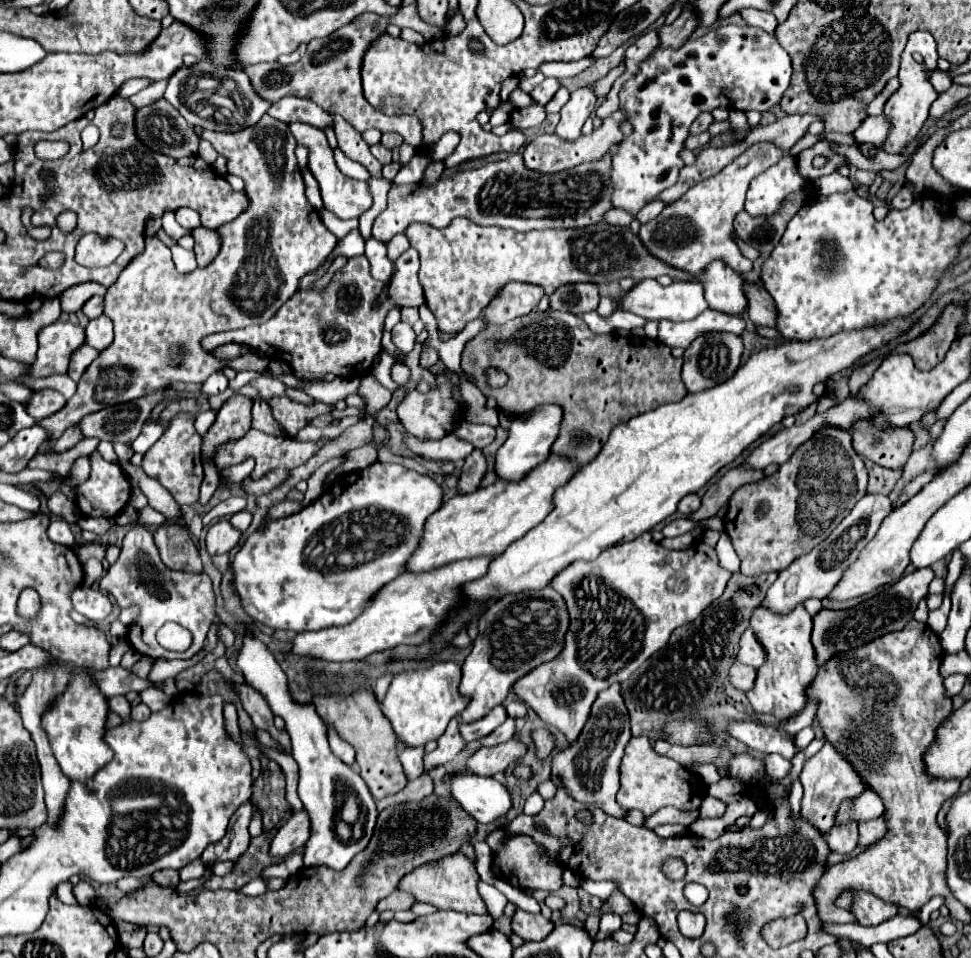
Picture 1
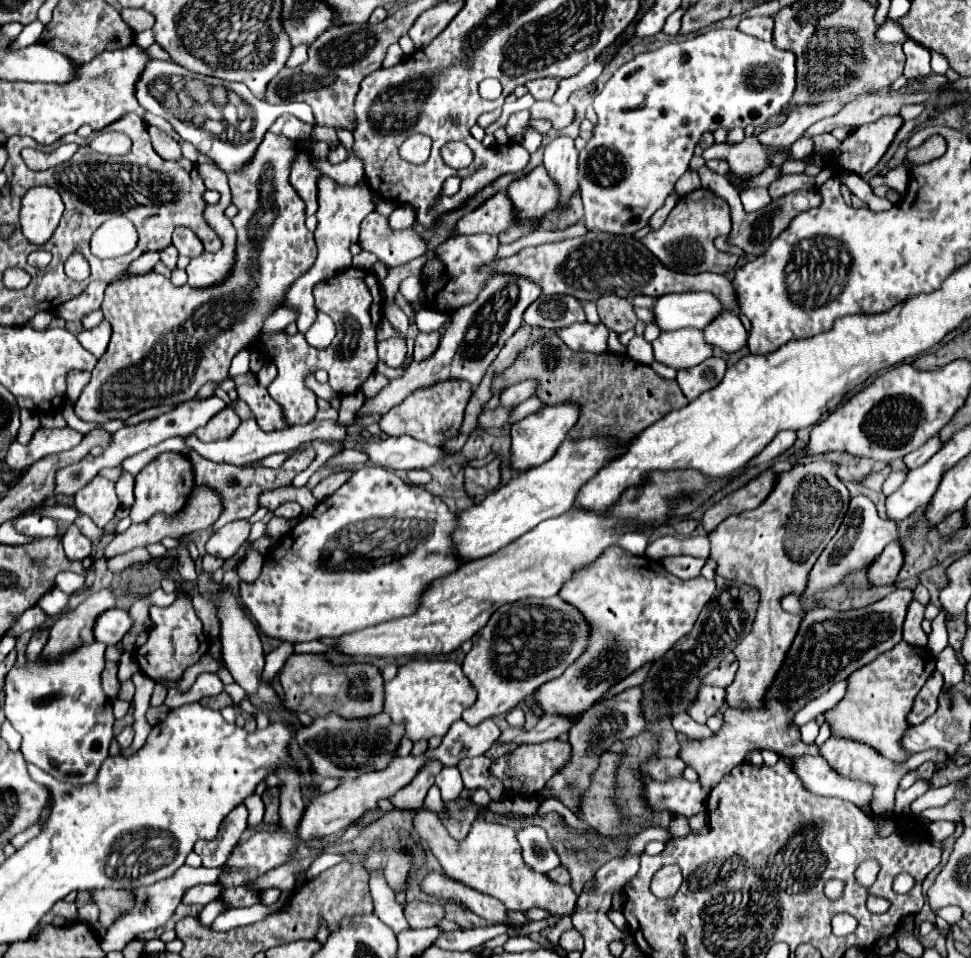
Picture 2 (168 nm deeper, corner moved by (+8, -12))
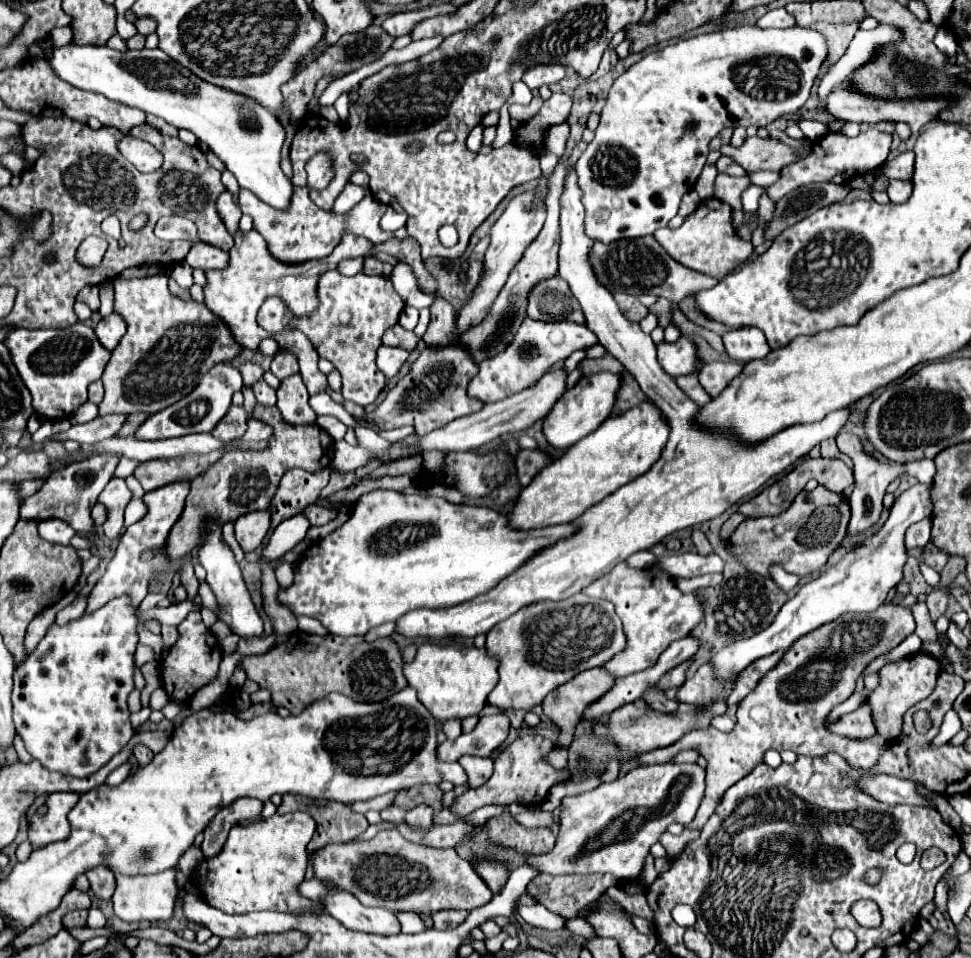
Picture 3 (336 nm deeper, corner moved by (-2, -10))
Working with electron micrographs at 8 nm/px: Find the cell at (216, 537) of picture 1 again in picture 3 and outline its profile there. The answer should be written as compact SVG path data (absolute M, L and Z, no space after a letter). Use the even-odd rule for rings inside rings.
M258 510L258 512L248 512L242 514L236 520L236 538L242 546L244 552L252 552L258 546L262 546L268 530L270 530L270 512L268 510Z

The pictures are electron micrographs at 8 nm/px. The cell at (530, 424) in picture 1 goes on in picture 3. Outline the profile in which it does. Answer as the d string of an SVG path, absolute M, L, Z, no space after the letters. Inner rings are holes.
M600 372L582 376L574 388L570 388L550 410L550 414L544 418L544 436L546 440L560 450L570 448L590 432L594 432L614 410L618 388L622 386L622 376L614 372Z

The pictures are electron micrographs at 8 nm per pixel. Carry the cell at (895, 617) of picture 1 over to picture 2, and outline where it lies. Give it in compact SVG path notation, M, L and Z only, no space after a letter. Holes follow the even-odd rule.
M898 588L892 594L888 594L886 598L878 600L878 602L866 606L866 608L850 610L846 614L848 618L844 616L844 612L836 612L836 610L828 610L828 608L810 610L802 618L796 642L792 642L792 648L788 650L786 660L784 660L776 680L772 682L772 686L770 686L770 690L766 694L766 706L762 710L732 710L732 708L728 708L726 714L724 714L724 726L712 738L706 738L706 740L690 740L684 734L678 734L678 740L680 740L680 746L682 746L680 758L698 772L702 788L706 792L710 792L732 768L736 768L740 762L746 760L748 752L752 752L752 750L766 750L766 748L760 748L760 746L770 746L770 750L774 750L778 754L784 754L784 756L800 756L800 754L818 756L816 744L810 744L810 746L802 744L798 728L790 728L792 716L804 704L808 704L810 700L814 700L820 694L824 694L832 684L848 678L854 670L862 668L864 664L872 662L878 654L890 650L894 644L898 644L902 640L902 624L904 624L906 610L908 610L912 598L914 598L914 592L910 588Z

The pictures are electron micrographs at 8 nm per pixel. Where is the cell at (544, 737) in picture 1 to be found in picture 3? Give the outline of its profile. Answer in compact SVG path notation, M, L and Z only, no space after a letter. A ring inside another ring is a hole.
M520 736L516 738L510 746L506 746L496 758L494 758L494 772L492 776L486 780L486 784L478 786L478 788L470 788L466 790L462 796L458 796L454 800L454 804L450 806L450 812L458 818L466 818L468 814L472 814L474 810L478 810L480 806L486 804L522 804L522 806L534 806L540 804L544 800L544 796L548 794L548 790L558 784L560 780L568 778L570 772L568 770L554 770L544 756L552 750L554 746L550 744L548 738L542 736Z

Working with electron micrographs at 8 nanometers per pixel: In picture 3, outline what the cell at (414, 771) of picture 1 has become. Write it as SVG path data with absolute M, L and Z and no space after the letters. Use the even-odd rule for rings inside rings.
M448 720L446 724L442 724L442 730L448 736L448 740L456 740L462 732L462 720Z

